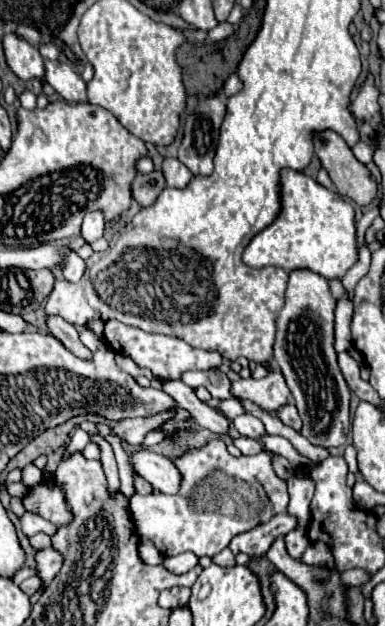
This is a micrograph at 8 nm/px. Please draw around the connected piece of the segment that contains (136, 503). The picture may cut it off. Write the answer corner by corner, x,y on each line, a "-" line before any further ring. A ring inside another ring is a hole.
210,440
202,448
188,448
184,454
172,458
174,466
178,468
182,480
180,480
180,490
174,496
162,494
162,492
152,492
148,496
134,494
130,500
130,508
134,512
134,528
138,536
144,536
154,542
158,552
162,556
176,556
182,552
194,552
198,558
200,556
216,556
220,550
224,550
230,540
236,534
242,534
260,522
266,522
272,518
272,502
260,482
274,482
276,490
276,502
278,502
278,512
286,510
288,504
288,494
286,494
286,482
276,478
270,466
270,456
268,460
260,456
232,456
222,440

